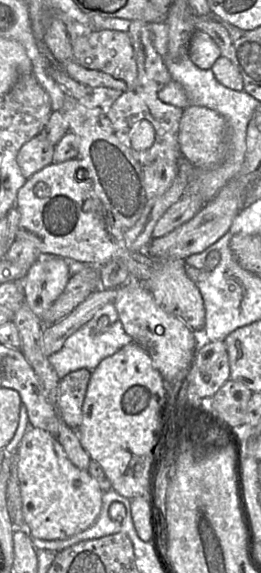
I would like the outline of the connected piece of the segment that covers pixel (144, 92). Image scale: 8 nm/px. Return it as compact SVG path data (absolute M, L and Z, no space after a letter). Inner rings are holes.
M132 20L128 29L128 35L138 66L136 86L129 92L123 92L119 98L113 101L105 110L105 114L111 121L118 140L129 150L132 157L142 167L160 158L167 158L178 162L182 157L179 146L179 126L184 109L165 104L158 98L158 93L172 81L172 77L163 57L157 53L153 46L146 22ZM141 120L147 120L153 125L155 141L150 148L144 151L136 151L131 144L131 130Z

